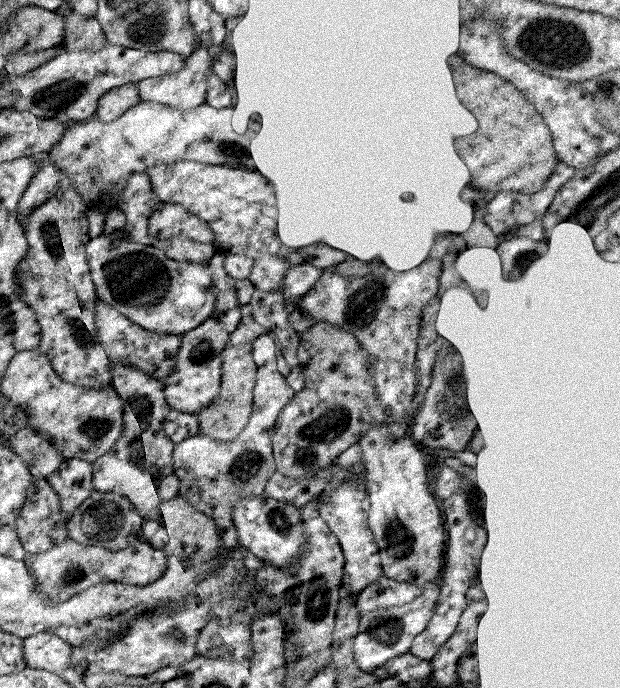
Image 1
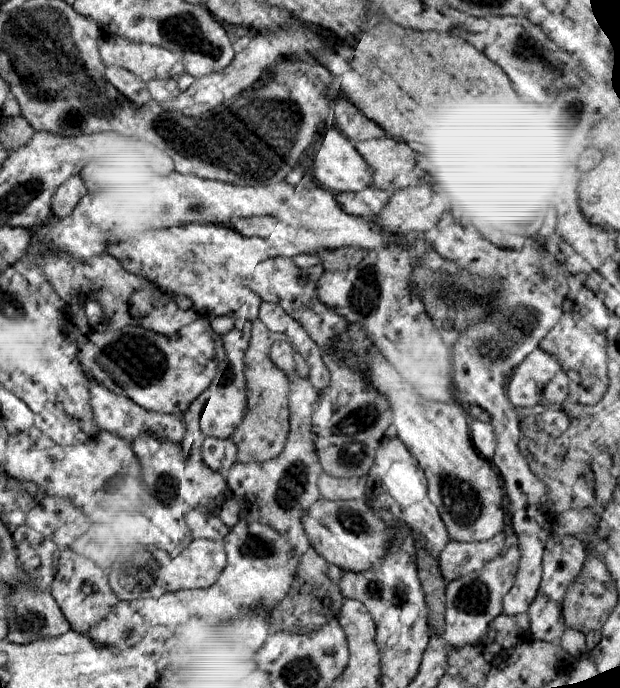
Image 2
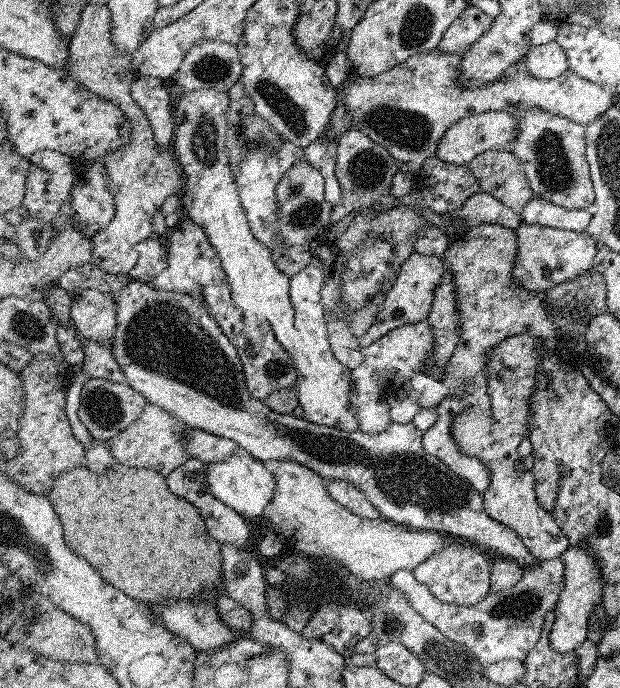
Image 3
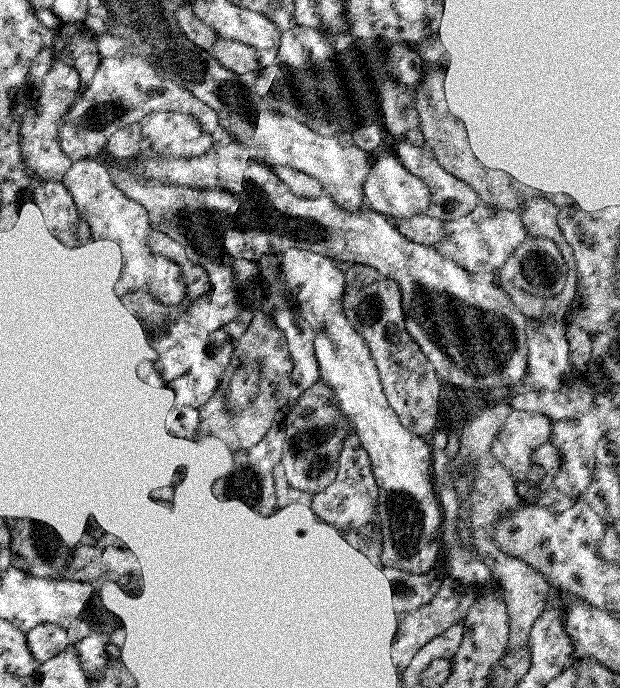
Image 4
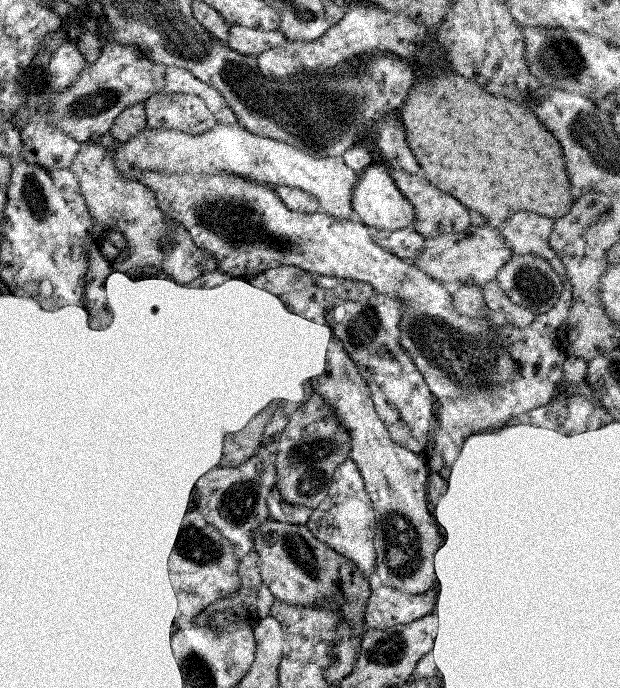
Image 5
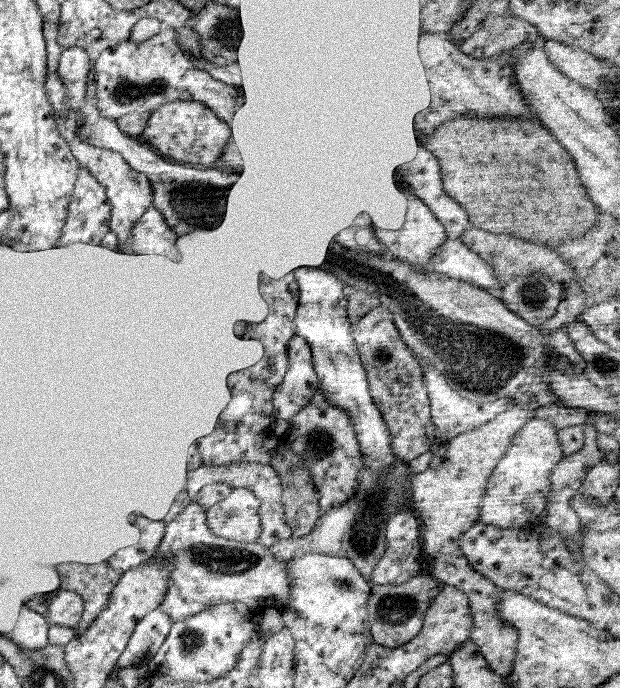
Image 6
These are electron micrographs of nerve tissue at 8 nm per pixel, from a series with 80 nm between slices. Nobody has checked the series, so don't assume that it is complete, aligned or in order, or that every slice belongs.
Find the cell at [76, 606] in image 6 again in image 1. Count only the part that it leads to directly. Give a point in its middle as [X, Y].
[49, 653]

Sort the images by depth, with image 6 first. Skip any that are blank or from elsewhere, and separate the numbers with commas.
6, 3, 4, 5, 2, 1

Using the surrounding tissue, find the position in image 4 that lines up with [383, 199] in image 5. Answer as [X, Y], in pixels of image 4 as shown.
[390, 181]

